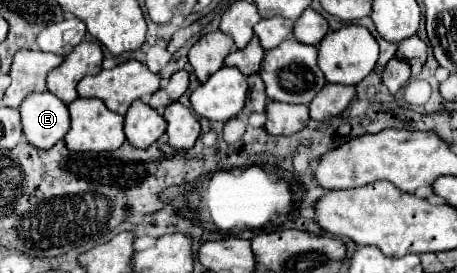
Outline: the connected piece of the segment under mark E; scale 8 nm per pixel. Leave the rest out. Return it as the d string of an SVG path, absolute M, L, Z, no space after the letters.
M50 91L30 93L20 105L20 115L24 135L40 149L50 149L70 129L68 105Z

